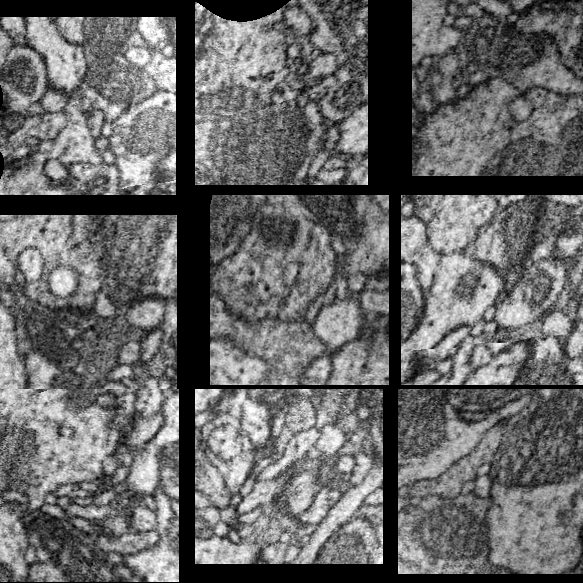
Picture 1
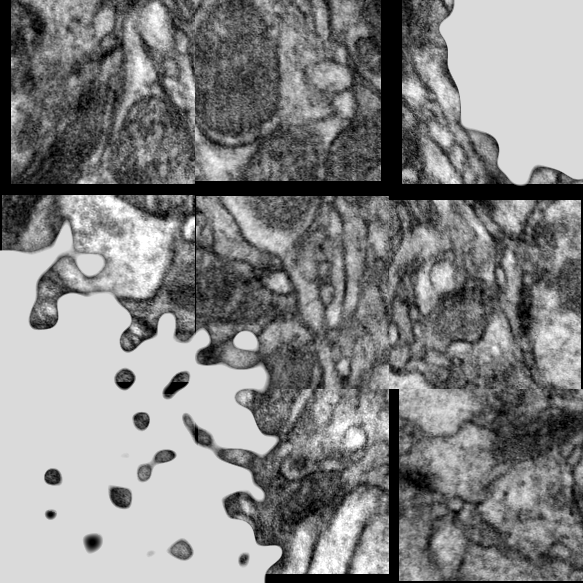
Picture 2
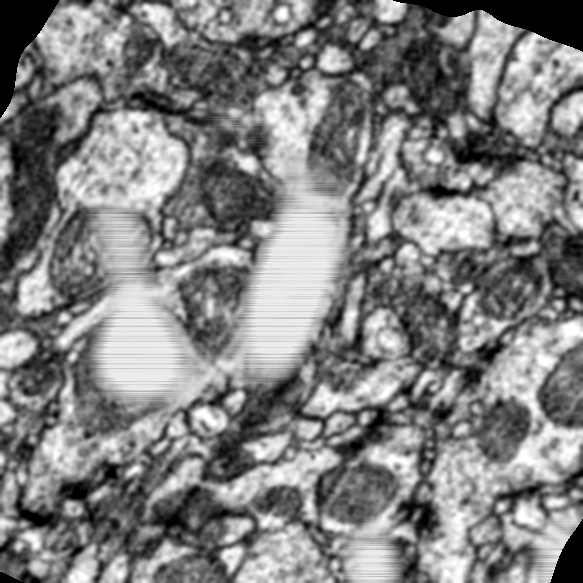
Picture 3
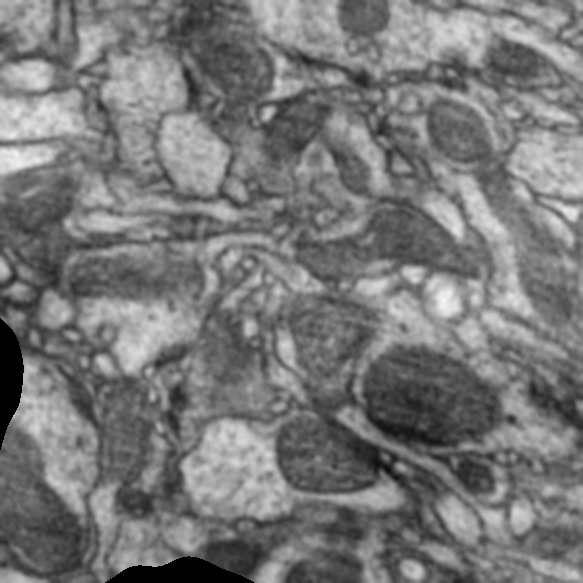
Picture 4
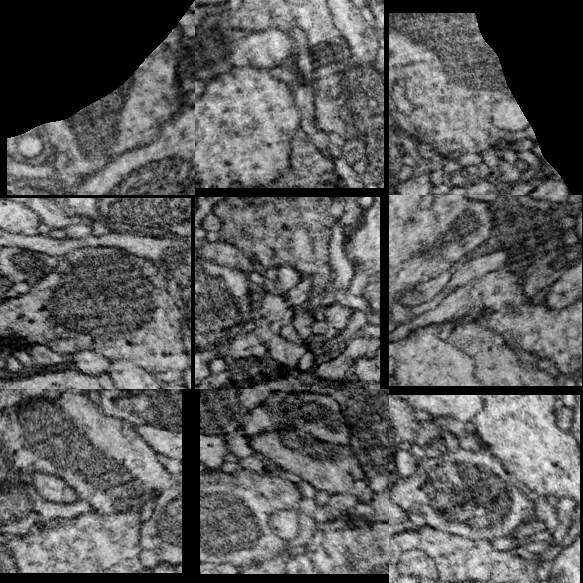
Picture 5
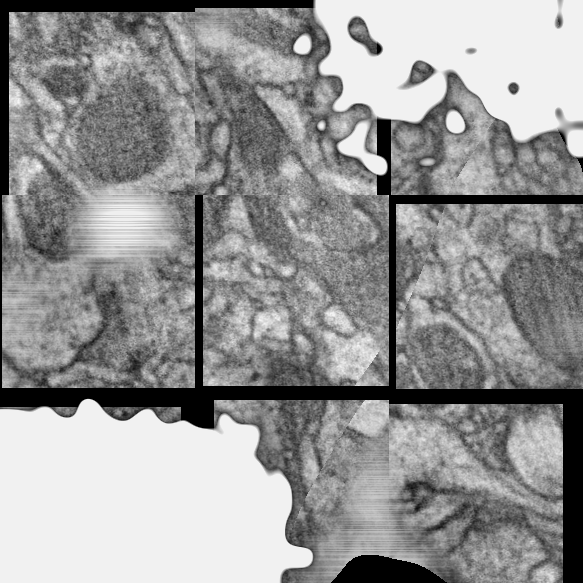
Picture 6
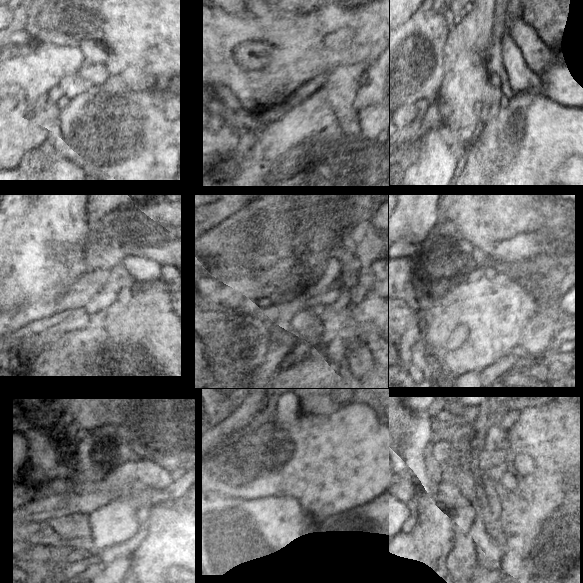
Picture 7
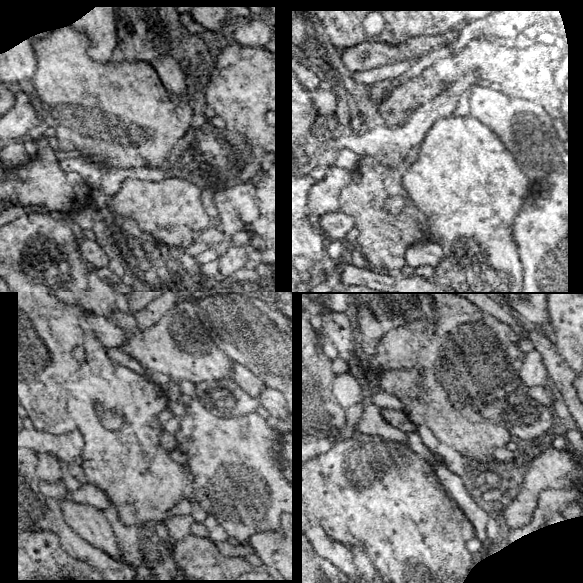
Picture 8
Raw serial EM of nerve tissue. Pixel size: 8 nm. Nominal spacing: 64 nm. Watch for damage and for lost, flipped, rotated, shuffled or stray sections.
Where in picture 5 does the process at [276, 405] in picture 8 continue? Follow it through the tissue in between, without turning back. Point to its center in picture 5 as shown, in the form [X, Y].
[208, 448]

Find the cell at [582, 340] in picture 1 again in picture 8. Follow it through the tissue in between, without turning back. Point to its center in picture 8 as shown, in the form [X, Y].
[348, 389]

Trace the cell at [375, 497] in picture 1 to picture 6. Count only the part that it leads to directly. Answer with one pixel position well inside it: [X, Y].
[189, 294]

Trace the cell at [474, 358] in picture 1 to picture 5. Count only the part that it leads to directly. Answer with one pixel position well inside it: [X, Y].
[257, 462]

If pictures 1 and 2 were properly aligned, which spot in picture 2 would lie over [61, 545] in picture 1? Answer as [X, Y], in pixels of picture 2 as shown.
[553, 430]

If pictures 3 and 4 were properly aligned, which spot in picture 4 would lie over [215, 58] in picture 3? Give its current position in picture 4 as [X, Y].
[112, 432]

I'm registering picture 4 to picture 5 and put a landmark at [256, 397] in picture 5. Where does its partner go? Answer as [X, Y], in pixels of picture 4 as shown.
[350, 226]

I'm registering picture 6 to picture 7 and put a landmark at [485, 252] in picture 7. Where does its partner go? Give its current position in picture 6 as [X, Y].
[308, 447]

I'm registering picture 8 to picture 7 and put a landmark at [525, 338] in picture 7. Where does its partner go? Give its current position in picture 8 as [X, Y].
[260, 49]

